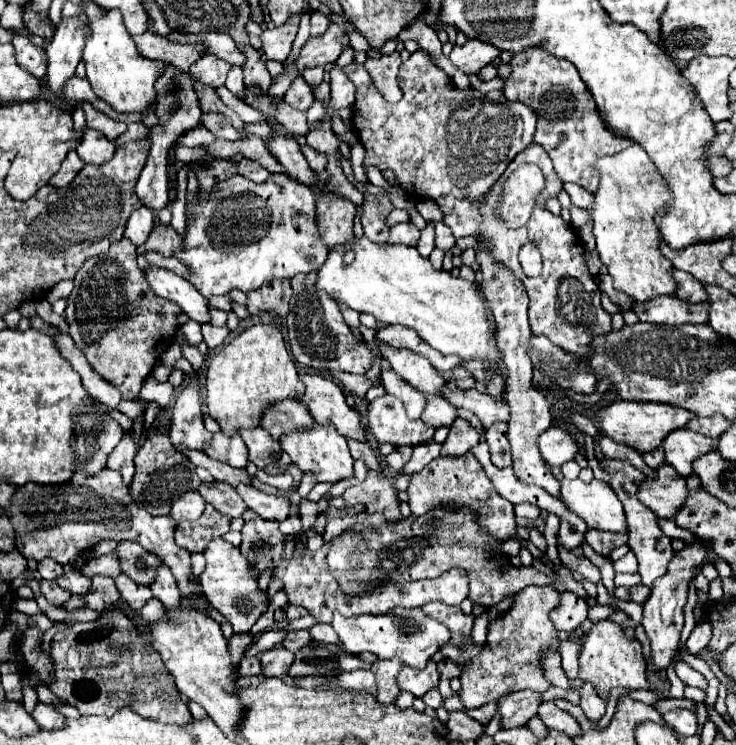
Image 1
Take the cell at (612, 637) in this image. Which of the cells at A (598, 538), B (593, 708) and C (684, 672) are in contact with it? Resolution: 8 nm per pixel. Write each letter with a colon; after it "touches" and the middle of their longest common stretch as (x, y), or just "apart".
A: apart
B: touches (597, 690)
C: apart

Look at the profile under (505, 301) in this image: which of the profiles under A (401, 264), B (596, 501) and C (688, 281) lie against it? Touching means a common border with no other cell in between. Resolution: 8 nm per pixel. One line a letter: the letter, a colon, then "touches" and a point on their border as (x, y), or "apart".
A: touches (499, 353)
B: touches (560, 490)
C: apart

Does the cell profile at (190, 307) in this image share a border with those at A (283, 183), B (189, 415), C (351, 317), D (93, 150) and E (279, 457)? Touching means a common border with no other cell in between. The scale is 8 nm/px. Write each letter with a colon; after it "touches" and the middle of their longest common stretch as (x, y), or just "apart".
A: touches (195, 288)
B: apart
C: apart
D: apart
E: apart

